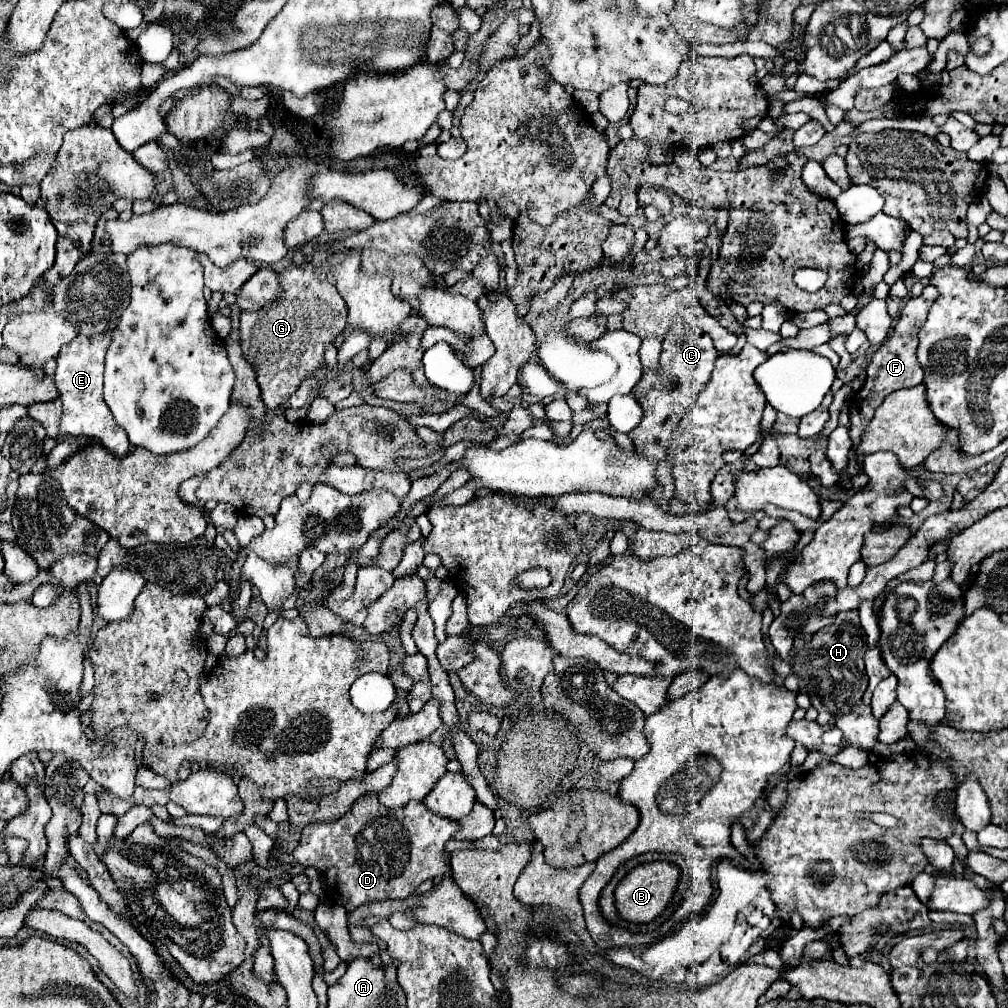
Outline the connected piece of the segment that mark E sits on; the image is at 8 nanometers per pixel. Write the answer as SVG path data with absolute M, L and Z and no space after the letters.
M104 331L92 337L78 335L72 343L64 345L56 357L58 367L54 373L56 387L60 391L60 399L64 403L62 423L60 423L60 435L86 435L98 439L106 449L110 449L114 455L122 457L130 451L130 441L126 431L114 421L108 405L102 397L102 375L104 375L104 355L108 351L108 345L112 341L112 331Z

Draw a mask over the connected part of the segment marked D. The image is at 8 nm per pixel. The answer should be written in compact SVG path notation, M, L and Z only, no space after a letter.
M370 793L362 795L344 817L336 821L306 825L302 829L302 837L293 852L293 857L302 867L316 867L318 871L322 871L328 881L326 897L329 899L330 893L333 904L342 905L348 911L352 911L360 905L374 901L406 899L420 887L422 881L448 875L448 867L442 861L442 849L444 843L460 831L458 827L458 821L432 813L424 803L410 801L406 807L390 809L378 801L376 793Z

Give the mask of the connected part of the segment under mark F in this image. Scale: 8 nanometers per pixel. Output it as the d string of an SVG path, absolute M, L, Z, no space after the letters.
M926 285L918 297L910 297L900 311L900 317L894 325L890 339L874 353L870 365L866 367L868 379L862 385L862 389L852 397L852 401L848 405L850 407L850 439L852 439L852 443L858 443L858 435L862 435L862 427L866 427L866 423L874 417L876 407L882 405L882 401L890 393L894 393L898 389L910 389L910 387L916 387L918 383L922 383L922 369L918 367L918 359L916 359L918 329L926 321L926 313L930 309L930 303L934 303L936 297L938 297L938 291L930 285Z

